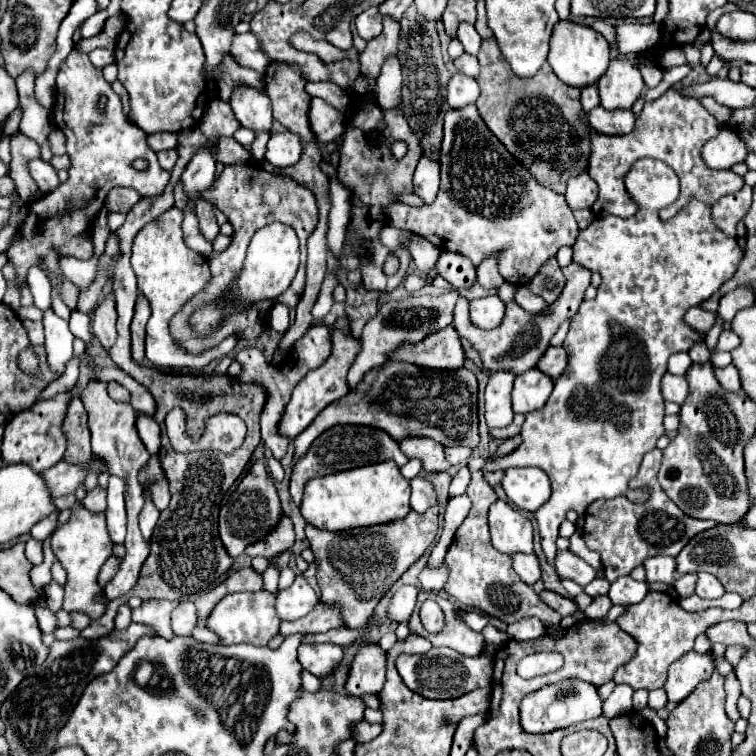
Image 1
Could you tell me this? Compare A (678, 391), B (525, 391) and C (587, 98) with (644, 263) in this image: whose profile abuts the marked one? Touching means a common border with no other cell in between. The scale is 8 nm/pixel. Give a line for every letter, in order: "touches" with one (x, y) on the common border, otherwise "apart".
A: touches (660, 387)
B: touches (545, 402)
C: apart

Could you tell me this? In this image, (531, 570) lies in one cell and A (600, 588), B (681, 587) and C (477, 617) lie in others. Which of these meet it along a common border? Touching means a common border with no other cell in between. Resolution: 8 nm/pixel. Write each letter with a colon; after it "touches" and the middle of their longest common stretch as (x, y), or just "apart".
A: apart
B: apart
C: apart

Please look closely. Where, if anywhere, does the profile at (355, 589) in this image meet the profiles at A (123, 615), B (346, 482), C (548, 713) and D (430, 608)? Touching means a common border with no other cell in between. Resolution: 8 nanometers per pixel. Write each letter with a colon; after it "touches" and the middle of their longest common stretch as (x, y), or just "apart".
A: apart
B: touches (357, 527)
C: apart
D: apart

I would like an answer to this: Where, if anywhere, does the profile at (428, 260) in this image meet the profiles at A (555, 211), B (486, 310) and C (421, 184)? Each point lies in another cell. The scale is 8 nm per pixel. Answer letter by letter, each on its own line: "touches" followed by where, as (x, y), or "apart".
A: touches (425, 239)
B: apart
C: apart

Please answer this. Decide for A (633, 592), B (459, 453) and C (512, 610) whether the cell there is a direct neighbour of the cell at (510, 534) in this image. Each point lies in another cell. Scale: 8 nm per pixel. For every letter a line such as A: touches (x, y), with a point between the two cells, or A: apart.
A: apart
B: apart
C: touches (490, 533)

